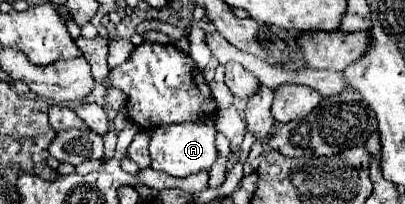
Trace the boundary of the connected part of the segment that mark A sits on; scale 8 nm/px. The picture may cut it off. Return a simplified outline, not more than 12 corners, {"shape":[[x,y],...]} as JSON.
{"shape":[[215,123],[157,127],[151,167],[173,177],[209,171]]}

